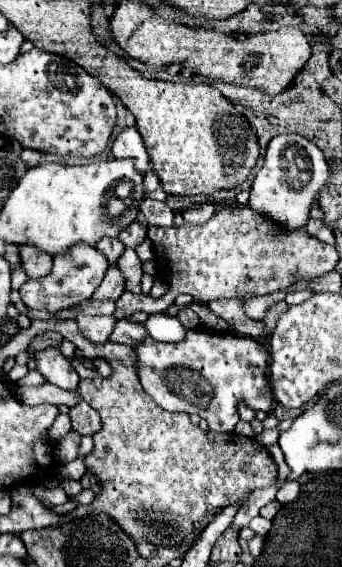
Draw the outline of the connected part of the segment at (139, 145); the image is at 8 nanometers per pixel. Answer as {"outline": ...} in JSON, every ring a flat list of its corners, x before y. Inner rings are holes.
{"outline":[[125,128,113,142,111,154,115,158,133,158,137,170,141,170,143,176,149,172,149,156,145,152,145,146,137,128]]}

